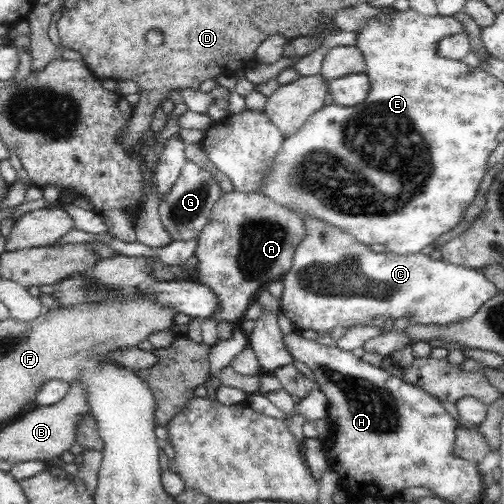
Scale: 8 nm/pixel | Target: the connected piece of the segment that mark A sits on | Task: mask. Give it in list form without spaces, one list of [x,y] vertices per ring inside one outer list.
[[[222,192],[212,207],[207,225],[196,238],[193,255],[197,258],[197,264],[193,280],[215,291],[219,304],[214,318],[222,327],[231,328],[240,325],[244,320],[246,310],[255,302],[260,290],[266,289],[270,282],[280,279],[288,272],[292,264],[292,254],[295,253],[296,246],[307,236],[307,231],[298,215],[272,201],[262,192]]]

